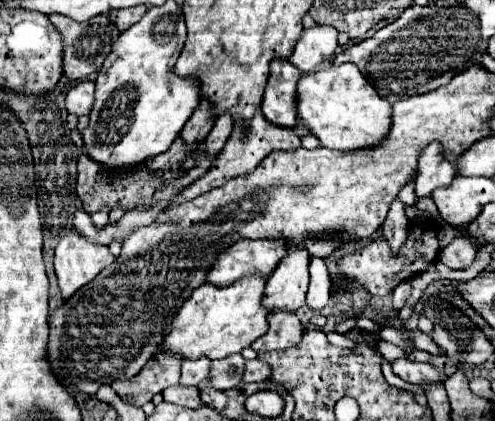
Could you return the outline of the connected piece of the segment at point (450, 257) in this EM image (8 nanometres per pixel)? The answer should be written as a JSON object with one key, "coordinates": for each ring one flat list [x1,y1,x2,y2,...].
{"coordinates":[[457,233,455,239,451,241,451,245,441,251,439,261,449,265,451,269,463,269,473,263,475,255,477,255,477,247,475,247,473,239,469,239,463,233]]}

